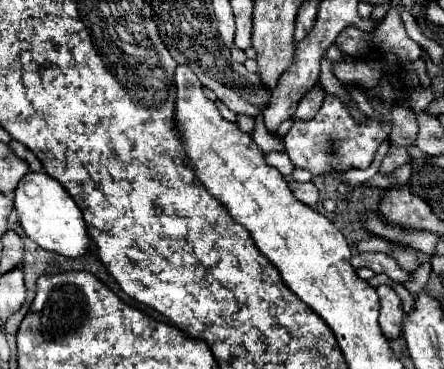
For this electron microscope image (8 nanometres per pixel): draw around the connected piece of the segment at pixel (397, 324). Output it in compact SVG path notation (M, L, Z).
M378 286L376 292L380 296L380 328L384 336L392 340L402 334L402 320L404 320L402 302L392 286Z

